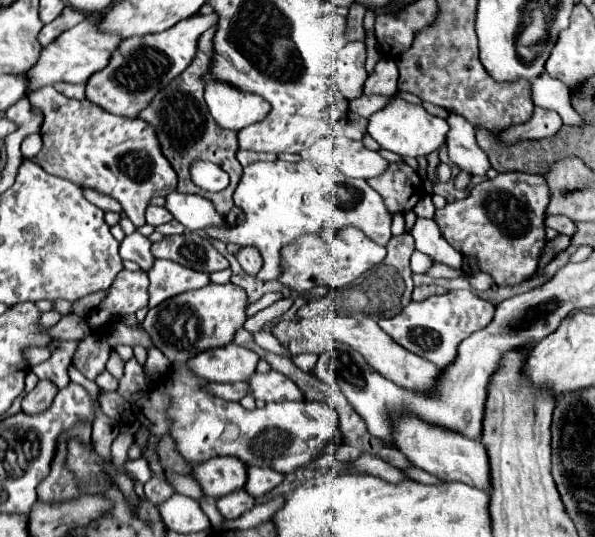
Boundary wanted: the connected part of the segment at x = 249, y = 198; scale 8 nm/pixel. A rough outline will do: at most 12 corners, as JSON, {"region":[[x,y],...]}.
{"region":[[311,161],[247,165],[239,227],[213,241],[257,247],[279,277],[301,233],[357,227],[379,245],[393,215],[365,179]]}

